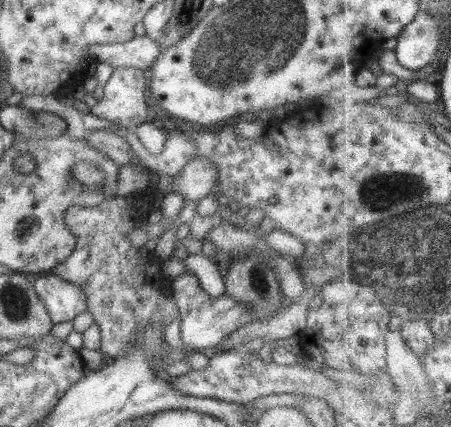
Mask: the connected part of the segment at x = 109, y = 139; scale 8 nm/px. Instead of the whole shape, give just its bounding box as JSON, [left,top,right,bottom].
[85,129,132,165]

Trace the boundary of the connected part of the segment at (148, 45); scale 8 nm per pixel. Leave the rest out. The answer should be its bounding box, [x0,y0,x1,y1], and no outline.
[88,34,160,70]

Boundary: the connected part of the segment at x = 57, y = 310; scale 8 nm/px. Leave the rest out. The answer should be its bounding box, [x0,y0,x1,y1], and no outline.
[33,276,87,324]

